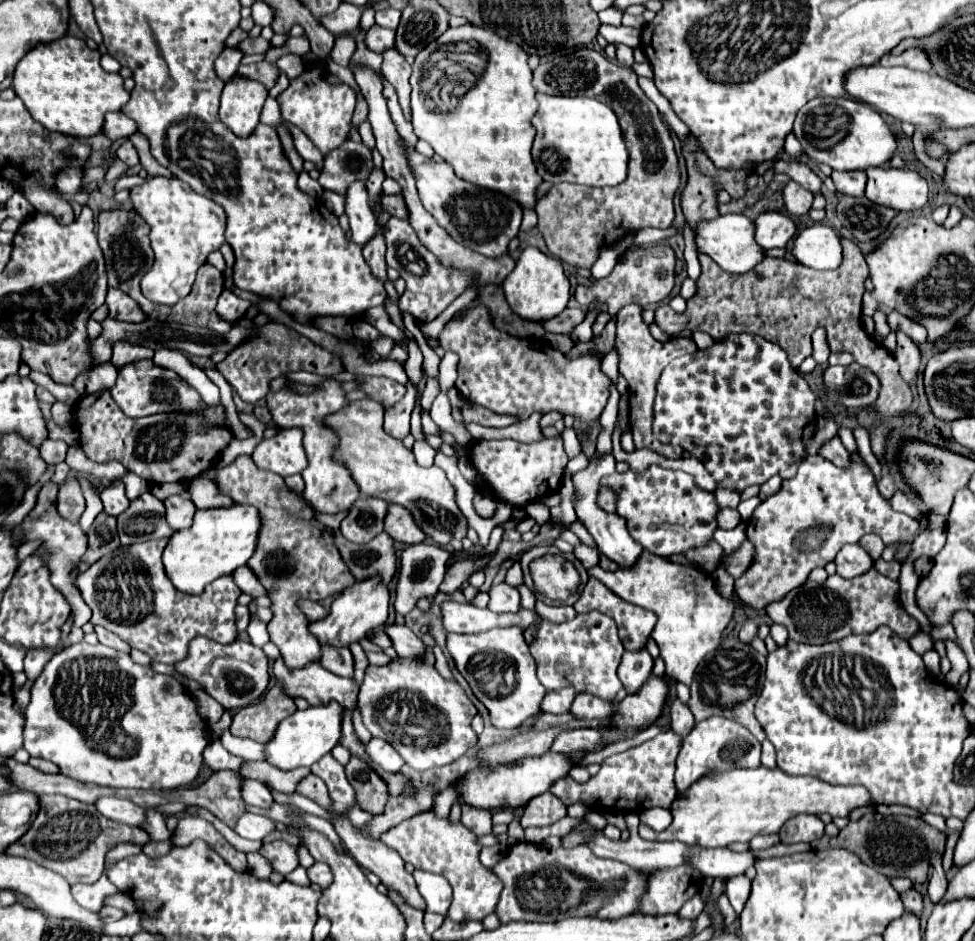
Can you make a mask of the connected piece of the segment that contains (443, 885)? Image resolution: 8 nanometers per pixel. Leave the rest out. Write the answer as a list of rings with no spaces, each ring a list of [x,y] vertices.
[[[414,871],[414,881],[418,885],[420,895],[424,897],[428,911],[432,913],[440,913],[440,915],[448,915],[448,907],[452,903],[452,887],[450,883],[434,873],[428,871]]]

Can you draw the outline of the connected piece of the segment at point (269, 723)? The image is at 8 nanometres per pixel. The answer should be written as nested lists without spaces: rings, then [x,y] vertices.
[[[274,685],[262,701],[242,707],[234,713],[230,733],[266,745],[266,741],[272,741],[276,725],[280,725],[280,721],[294,711],[294,699],[284,697],[284,693],[280,693],[280,685]]]

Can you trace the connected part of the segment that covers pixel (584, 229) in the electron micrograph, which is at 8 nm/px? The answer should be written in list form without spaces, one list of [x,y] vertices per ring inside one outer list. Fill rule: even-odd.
[[[580,47],[578,59],[576,55],[556,55],[542,61],[534,69],[532,83],[538,93],[570,97],[584,95],[610,105],[620,121],[622,137],[630,153],[628,177],[624,183],[608,189],[560,183],[536,203],[538,229],[542,231],[548,251],[574,267],[590,269],[604,247],[622,241],[626,235],[638,233],[646,227],[670,227],[676,217],[674,195],[680,187],[678,157],[670,131],[658,119],[656,105],[638,87],[636,73],[630,67],[608,61],[594,49]]]

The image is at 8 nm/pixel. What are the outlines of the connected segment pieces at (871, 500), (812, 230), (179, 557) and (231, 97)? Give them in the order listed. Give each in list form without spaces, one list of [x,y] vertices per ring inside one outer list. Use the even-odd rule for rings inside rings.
[[[810,455],[800,463],[794,479],[784,481],[776,495],[756,507],[746,527],[746,537],[756,553],[752,565],[734,583],[736,599],[748,609],[766,609],[772,601],[780,601],[788,591],[804,585],[812,569],[834,561],[842,545],[858,543],[866,533],[880,535],[884,543],[908,541],[896,557],[902,563],[918,527],[916,519],[890,509],[874,483],[872,471],[858,455],[852,457],[850,469],[838,469],[824,457]]]
[[[814,223],[798,233],[792,255],[812,269],[836,269],[842,263],[842,237],[826,223]]]
[[[232,505],[220,509],[200,509],[192,527],[176,531],[164,547],[164,569],[172,585],[188,595],[200,595],[208,583],[230,575],[236,567],[246,565],[256,547],[260,517],[252,505]]]
[[[234,75],[226,81],[220,99],[220,119],[238,137],[248,137],[258,125],[268,89],[260,81]]]

